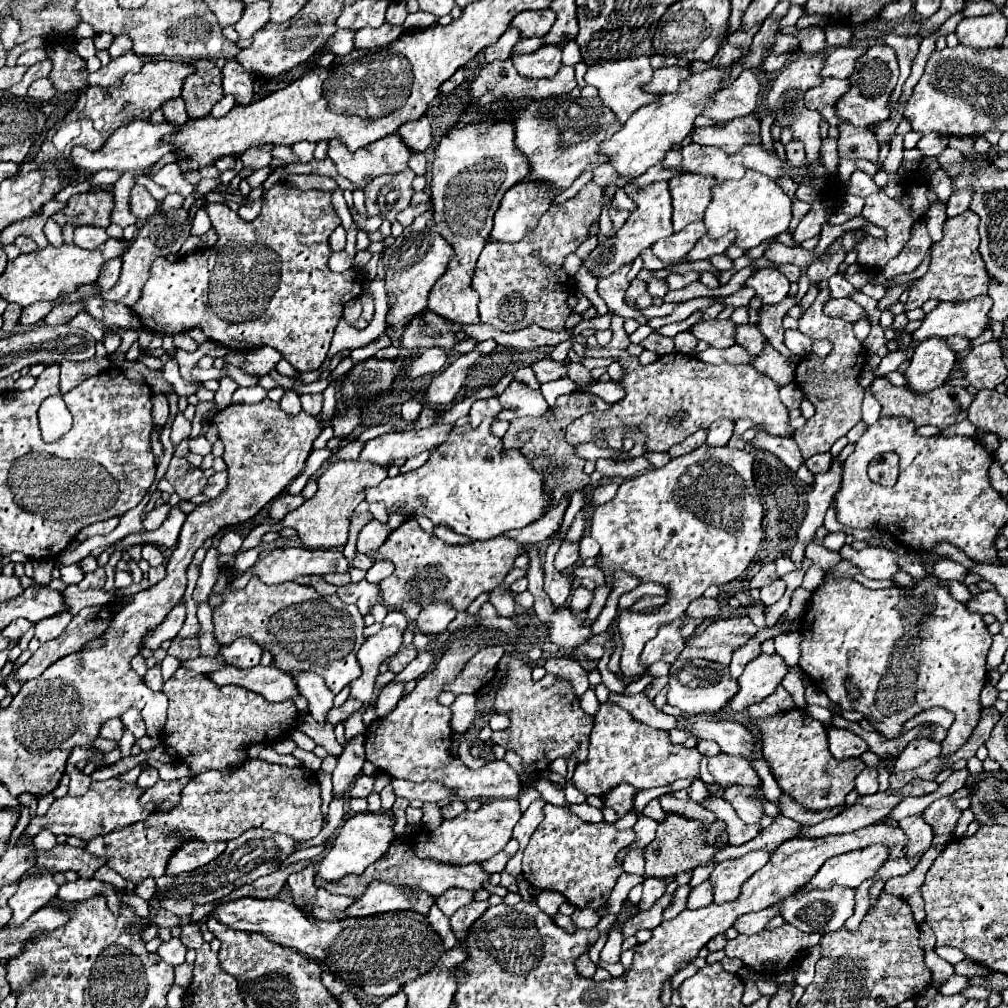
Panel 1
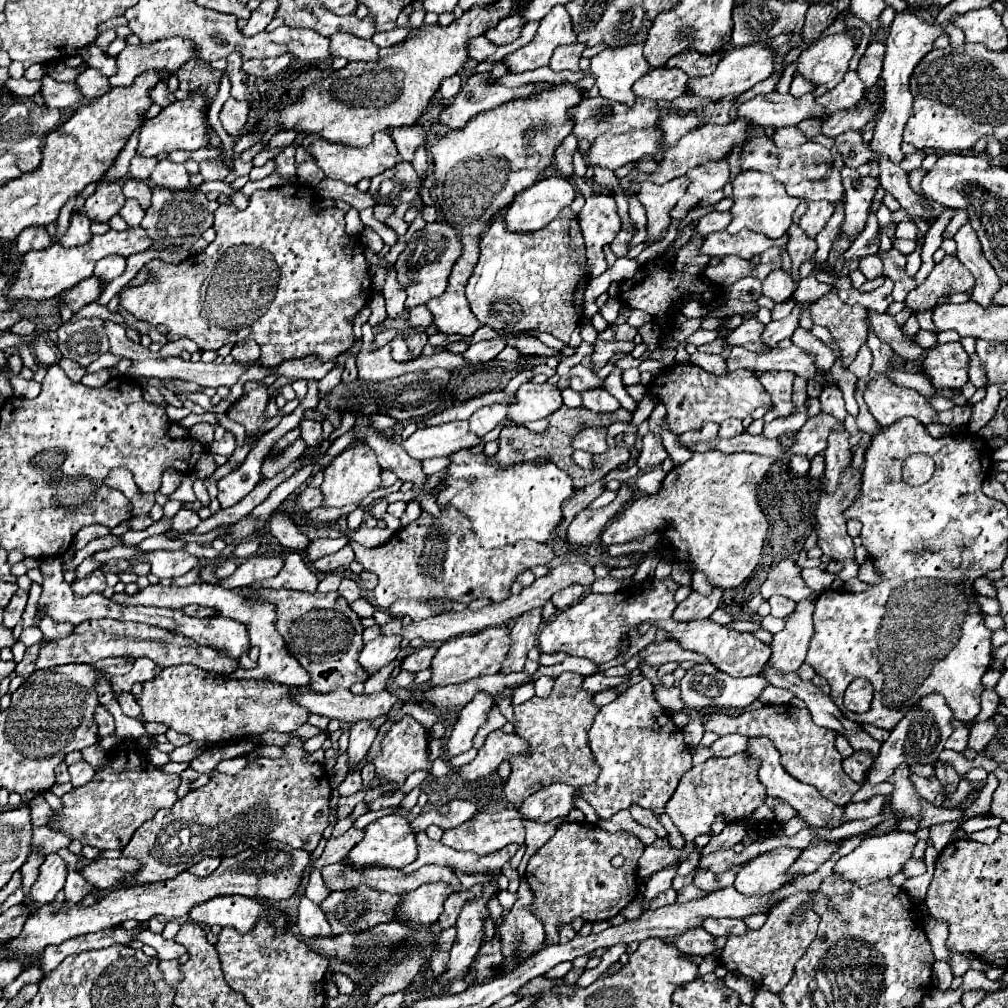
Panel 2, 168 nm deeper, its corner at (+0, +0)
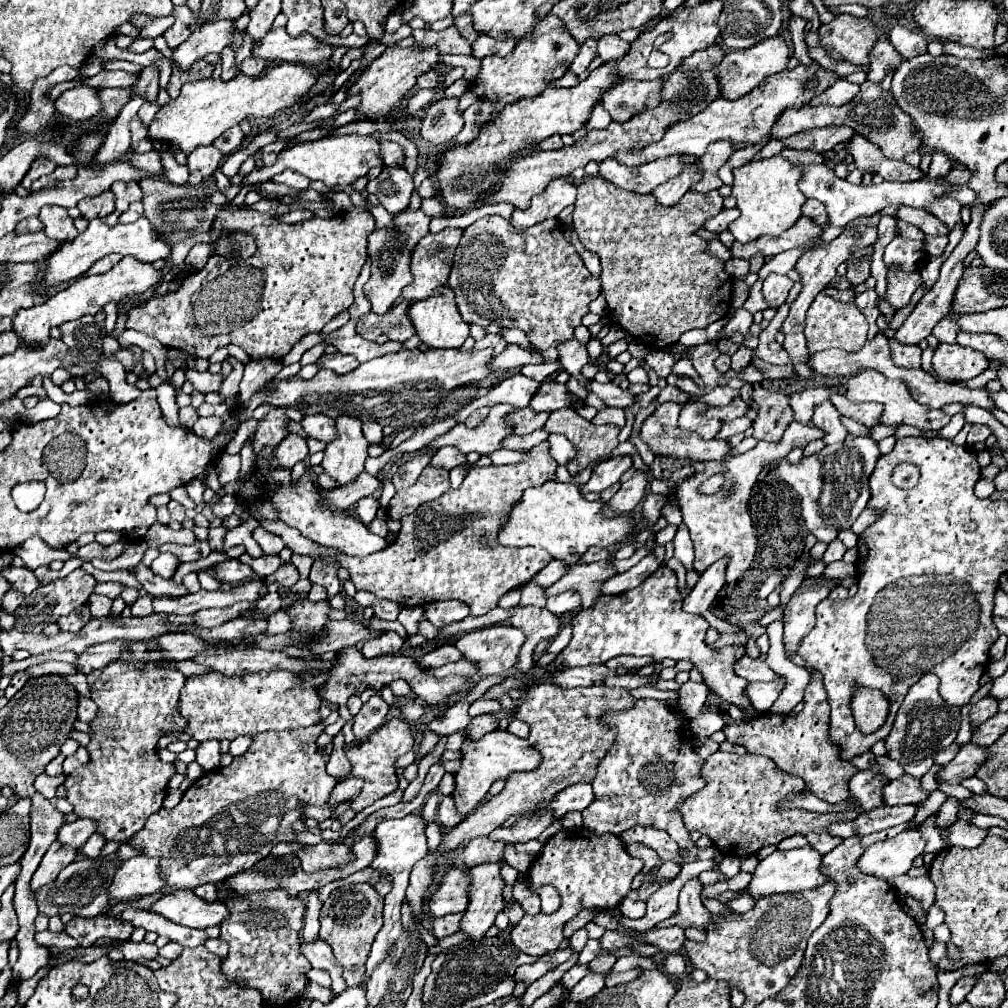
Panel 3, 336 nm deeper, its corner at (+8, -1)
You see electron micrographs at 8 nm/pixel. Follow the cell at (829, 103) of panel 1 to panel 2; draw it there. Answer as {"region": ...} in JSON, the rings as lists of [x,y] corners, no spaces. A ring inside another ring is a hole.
{"region":[[[847,72],[845,78],[833,88],[827,90],[823,96],[817,96],[815,100],[825,106],[825,112],[831,114],[835,110],[845,110],[855,106],[865,94],[865,84],[861,82],[857,72]]]}

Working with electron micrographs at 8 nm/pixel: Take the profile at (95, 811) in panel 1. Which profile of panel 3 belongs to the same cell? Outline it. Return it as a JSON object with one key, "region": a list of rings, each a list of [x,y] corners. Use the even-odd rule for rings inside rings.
{"region":[[[131,643],[131,651],[135,653],[133,661],[113,661],[109,667],[93,671],[87,675],[87,683],[91,687],[91,699],[99,705],[97,717],[91,723],[93,735],[87,745],[89,751],[89,767],[81,767],[73,771],[65,779],[67,789],[67,801],[73,805],[73,813],[79,819],[91,819],[97,823],[97,835],[105,837],[105,841],[127,841],[133,833],[137,833],[149,815],[161,809],[163,797],[169,785],[169,779],[177,773],[177,769],[169,763],[163,763],[157,757],[157,741],[161,737],[161,731],[183,731],[185,719],[169,719],[173,713],[173,707],[177,707],[177,695],[181,691],[181,683],[185,683],[185,677],[175,669],[161,669],[157,665],[147,665],[145,669],[135,669],[137,661],[151,661],[151,655],[143,653],[149,649],[147,643]]]}

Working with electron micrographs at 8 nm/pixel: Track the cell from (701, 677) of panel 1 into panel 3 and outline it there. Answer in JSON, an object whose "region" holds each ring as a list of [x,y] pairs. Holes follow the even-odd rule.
{"region":[[[781,679],[781,683],[761,683],[761,681],[747,683],[745,697],[751,701],[751,705],[759,713],[763,713],[763,711],[769,711],[771,709],[773,701],[781,693],[781,687],[785,687],[785,679]]]}

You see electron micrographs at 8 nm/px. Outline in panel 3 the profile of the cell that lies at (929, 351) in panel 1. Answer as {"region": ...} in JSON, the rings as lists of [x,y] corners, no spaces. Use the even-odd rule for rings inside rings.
{"region":[[[939,343],[933,355],[933,371],[939,379],[949,383],[963,383],[977,377],[981,371],[989,367],[985,355],[965,349],[961,345]]]}

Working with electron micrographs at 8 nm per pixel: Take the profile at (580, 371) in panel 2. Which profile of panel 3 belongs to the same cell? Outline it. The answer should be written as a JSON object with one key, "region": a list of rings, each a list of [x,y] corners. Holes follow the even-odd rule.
{"region":[[[589,381],[585,383],[585,389],[589,393],[595,393],[599,399],[605,401],[605,405],[611,405],[611,407],[627,407],[633,403],[633,395],[629,393],[629,389],[619,389],[617,385],[613,383],[597,383],[597,381]]]}

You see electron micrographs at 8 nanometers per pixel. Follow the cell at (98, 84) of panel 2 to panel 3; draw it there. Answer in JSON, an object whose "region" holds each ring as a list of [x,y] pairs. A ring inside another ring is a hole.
{"region":[[[99,89],[97,95],[99,95],[101,103],[103,103],[105,115],[115,119],[119,115],[119,111],[123,109],[123,105],[131,99],[129,91],[131,89]]]}

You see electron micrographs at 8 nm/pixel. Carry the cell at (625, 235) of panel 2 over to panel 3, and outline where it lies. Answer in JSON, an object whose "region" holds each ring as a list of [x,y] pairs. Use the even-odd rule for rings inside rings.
{"region":[[[587,177],[577,185],[577,201],[573,211],[573,227],[581,243],[597,253],[603,265],[611,265],[607,273],[601,273],[601,291],[607,299],[609,317],[615,325],[623,327],[637,341],[651,349],[661,349],[677,343],[679,335],[689,329],[707,327],[727,315],[731,305],[733,279],[725,273],[723,261],[705,253],[707,243],[695,235],[703,223],[723,209],[723,197],[717,191],[709,193],[685,193],[673,207],[657,207],[653,195],[639,195],[621,191],[603,177]]]}

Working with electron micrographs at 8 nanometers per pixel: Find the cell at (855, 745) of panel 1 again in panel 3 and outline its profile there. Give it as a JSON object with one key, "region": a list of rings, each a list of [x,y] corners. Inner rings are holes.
{"region":[[[869,769],[857,771],[849,779],[849,793],[861,803],[863,809],[873,809],[881,805],[881,787],[889,783],[889,779],[877,779]]]}

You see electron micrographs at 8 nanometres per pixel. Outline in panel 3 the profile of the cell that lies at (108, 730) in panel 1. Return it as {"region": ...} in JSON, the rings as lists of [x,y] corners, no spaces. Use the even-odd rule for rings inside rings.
{"region":[[[81,697],[81,701],[79,701],[79,707],[77,707],[77,719],[79,721],[85,721],[85,723],[91,723],[93,719],[95,719],[95,715],[97,715],[97,705],[93,703],[93,699],[85,699],[85,697]]]}

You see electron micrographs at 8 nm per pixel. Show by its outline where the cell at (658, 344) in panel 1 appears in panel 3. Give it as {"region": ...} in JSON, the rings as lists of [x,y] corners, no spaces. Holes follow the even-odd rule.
{"region":[[[569,339],[569,341],[561,343],[557,351],[559,351],[559,359],[561,359],[565,371],[569,375],[573,375],[581,385],[585,386],[585,383],[588,383],[590,380],[583,381],[585,377],[581,376],[581,367],[591,361],[591,357],[587,353],[587,347],[581,345],[577,339]]]}

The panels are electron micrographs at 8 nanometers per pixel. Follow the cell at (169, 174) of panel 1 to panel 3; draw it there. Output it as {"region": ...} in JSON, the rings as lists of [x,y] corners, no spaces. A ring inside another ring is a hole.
{"region":[[[149,151],[149,153],[133,153],[129,155],[129,161],[133,167],[149,173],[151,177],[163,177],[163,163],[159,157],[159,151]]]}

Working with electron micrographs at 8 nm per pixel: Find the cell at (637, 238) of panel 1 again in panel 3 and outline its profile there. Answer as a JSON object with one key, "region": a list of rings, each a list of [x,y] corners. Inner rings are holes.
{"region":[[[691,167],[691,169],[685,169],[681,175],[669,179],[661,187],[657,187],[651,195],[657,199],[659,205],[673,207],[689,191],[689,187],[693,187],[699,179],[701,179],[701,173],[697,171],[697,167]]]}

